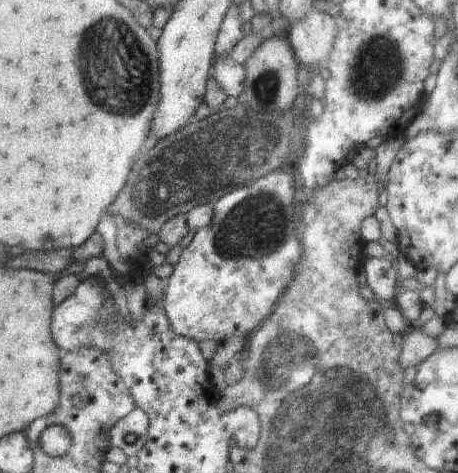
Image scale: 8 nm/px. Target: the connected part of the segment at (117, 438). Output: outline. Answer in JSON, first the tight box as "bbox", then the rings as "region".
{"bbox":[110,407,149,457],"region":[[[138,407],[132,409],[112,427],[110,447],[122,449],[127,457],[138,455],[146,443],[148,426],[149,417],[146,412]]]}

